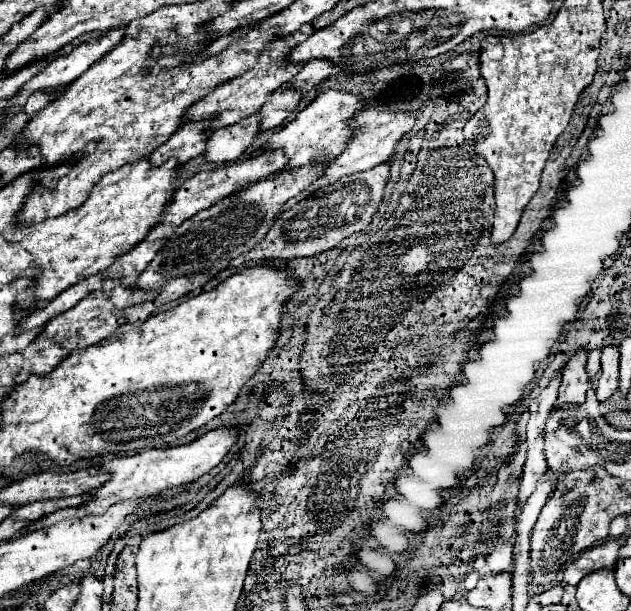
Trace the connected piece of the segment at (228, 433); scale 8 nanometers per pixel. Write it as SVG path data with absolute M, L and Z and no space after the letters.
M215 428L207 434L203 434L201 438L185 444L185 446L175 446L175 448L167 448L167 450L149 450L149 452L141 452L135 456L127 456L127 458L113 458L107 460L103 464L99 464L101 468L105 468L111 474L111 480L105 482L105 486L93 490L93 500L87 502L85 506L79 508L65 508L65 510L57 510L49 516L43 518L43 526L51 526L55 522L61 522L65 518L81 518L81 516L99 516L103 514L109 506L117 504L117 502L125 502L125 500L133 500L145 494L157 494L161 490L169 490L175 486L183 486L187 482L199 480L203 474L207 474L209 470L213 470L215 466L219 466L223 462L223 458L229 454L229 450L233 448L233 444L237 442L239 436L239 428Z

